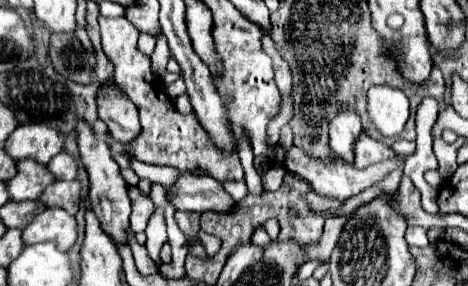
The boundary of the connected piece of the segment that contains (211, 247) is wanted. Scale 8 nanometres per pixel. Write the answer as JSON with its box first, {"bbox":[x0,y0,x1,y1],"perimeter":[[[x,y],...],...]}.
{"bbox":[197,231,221,257],"perimeter":[[[199,231],[197,236],[201,236],[201,243],[205,246],[205,250],[209,257],[213,257],[220,249],[221,241],[216,236]]]}

